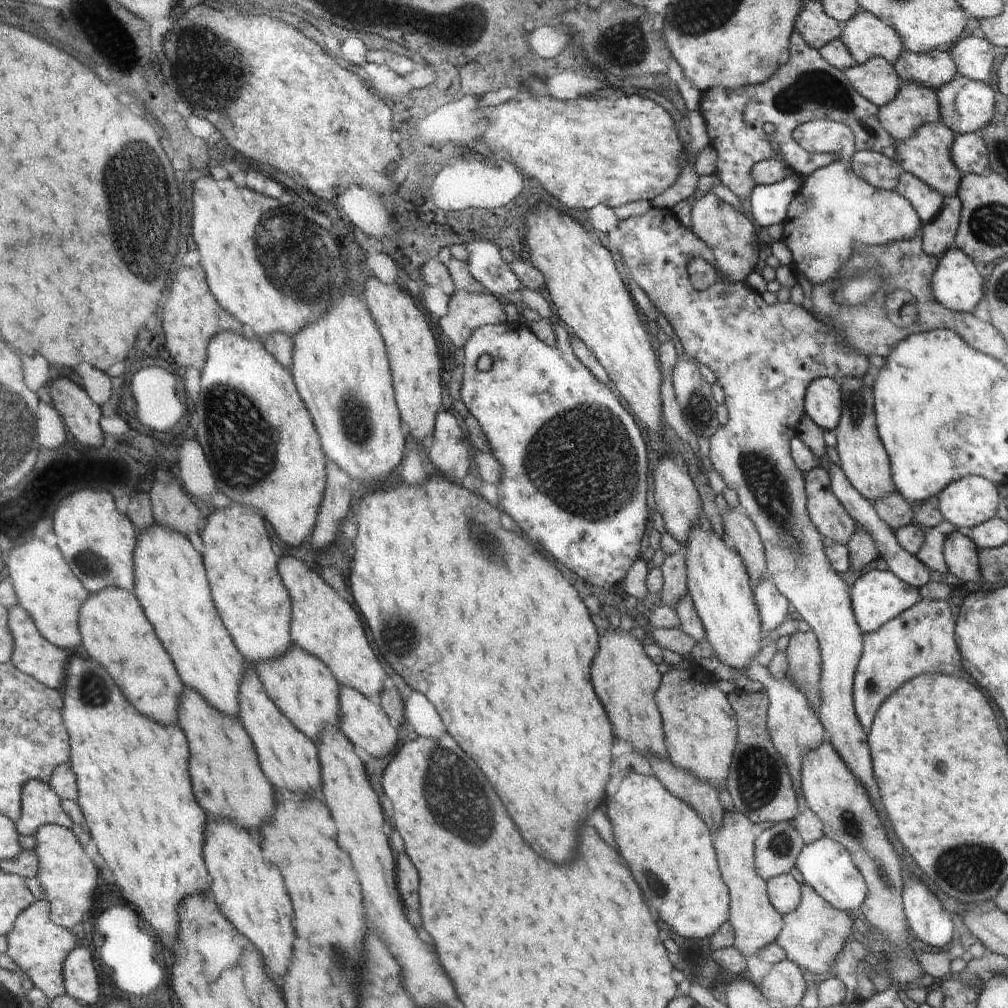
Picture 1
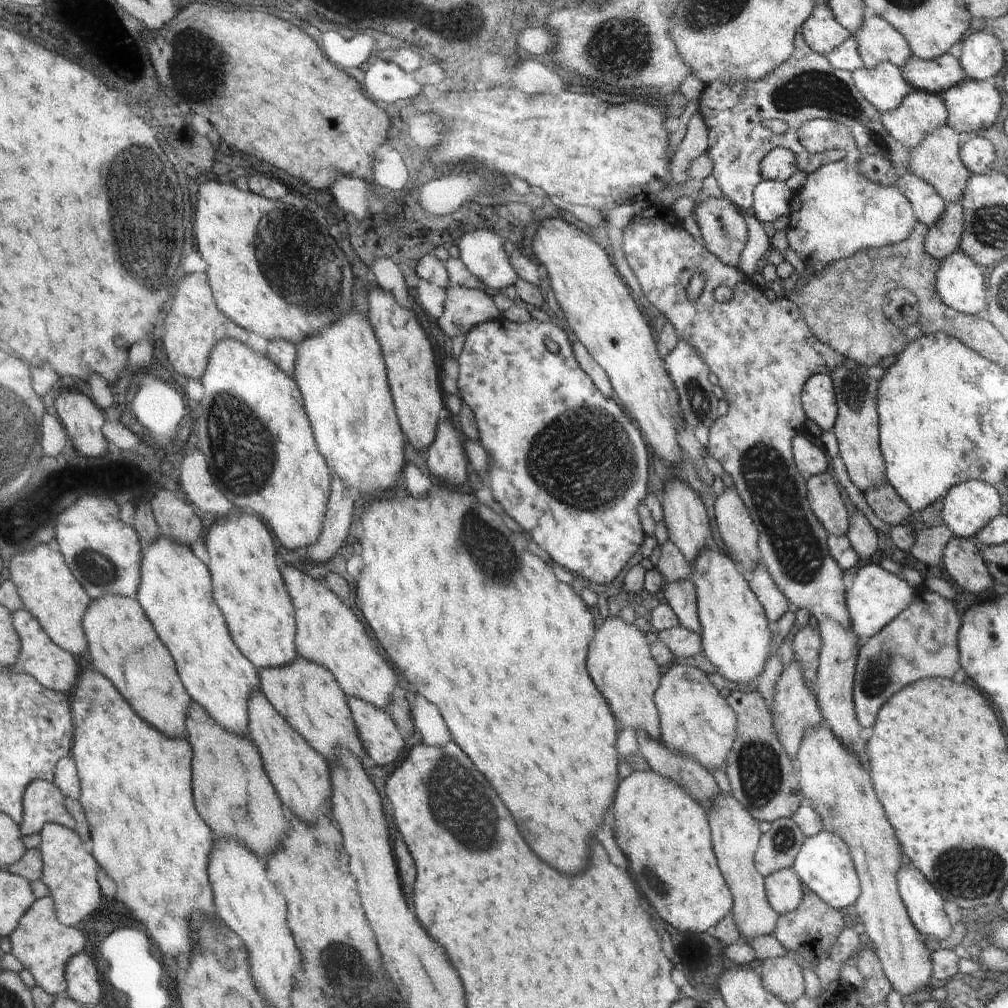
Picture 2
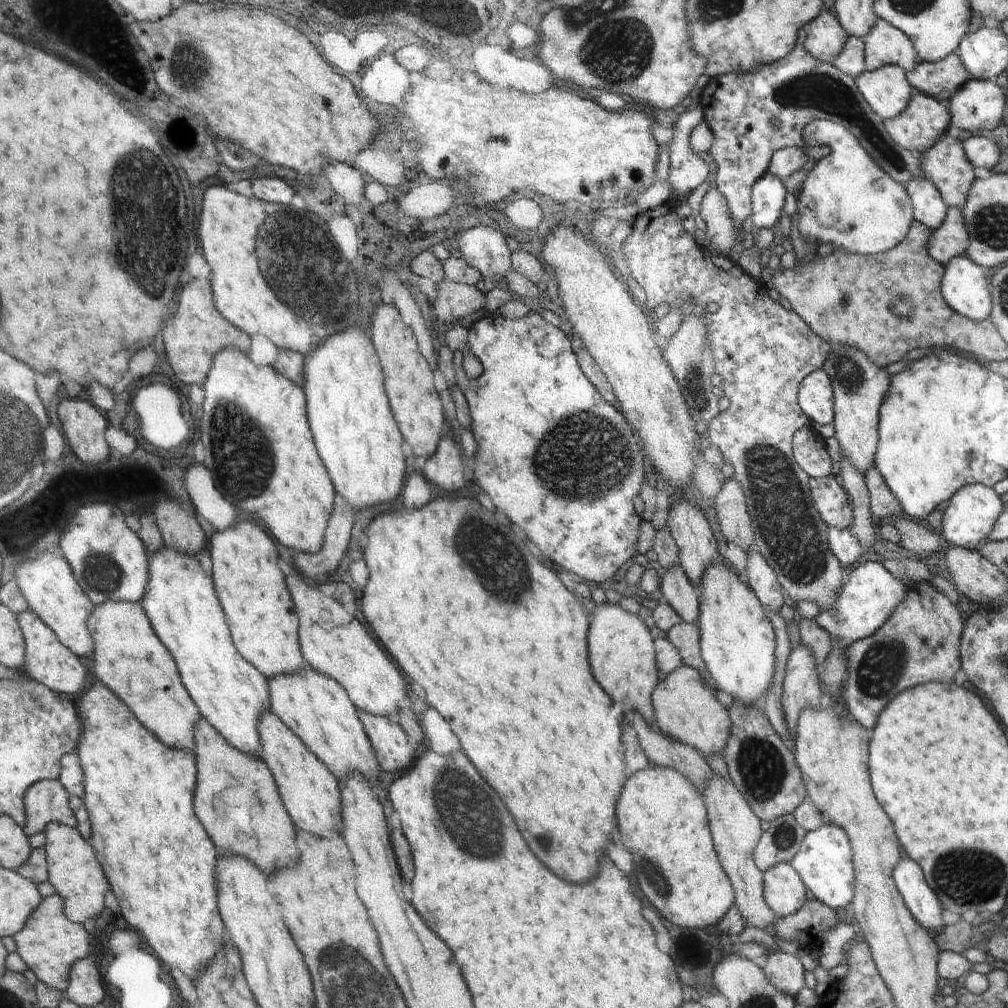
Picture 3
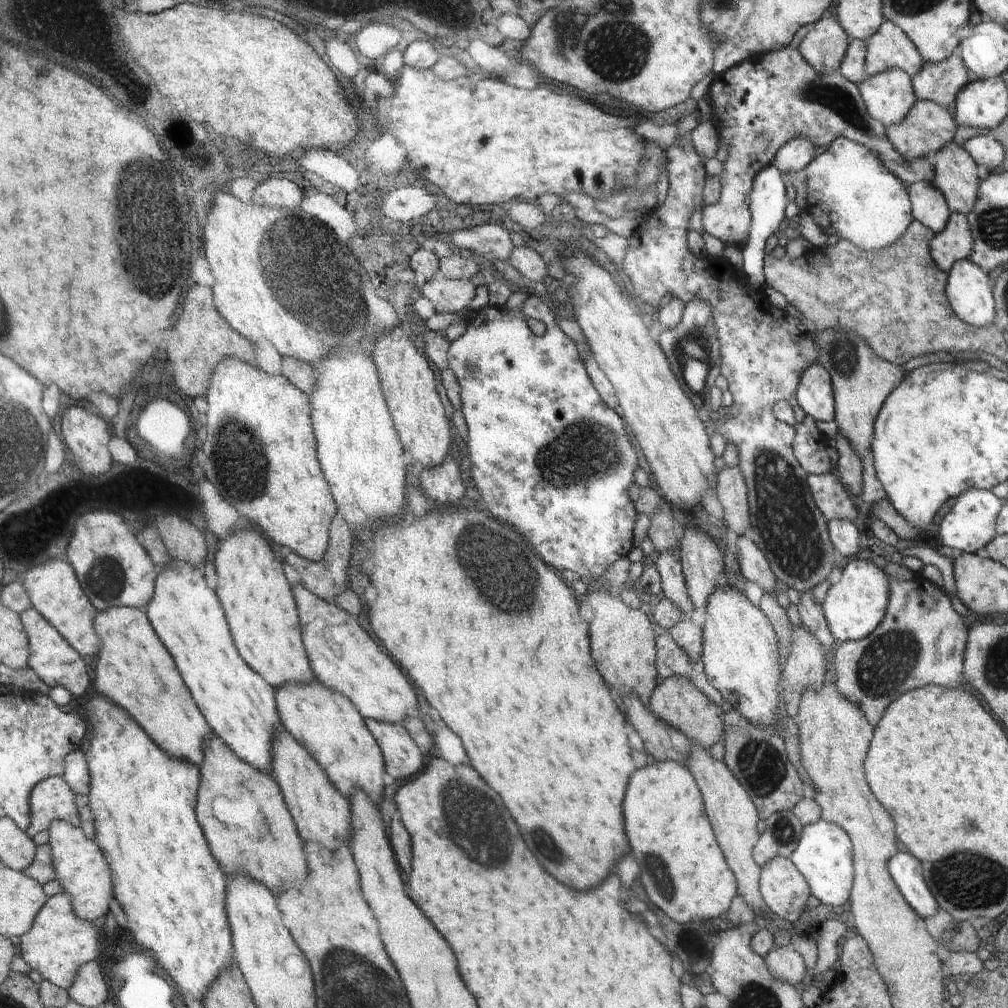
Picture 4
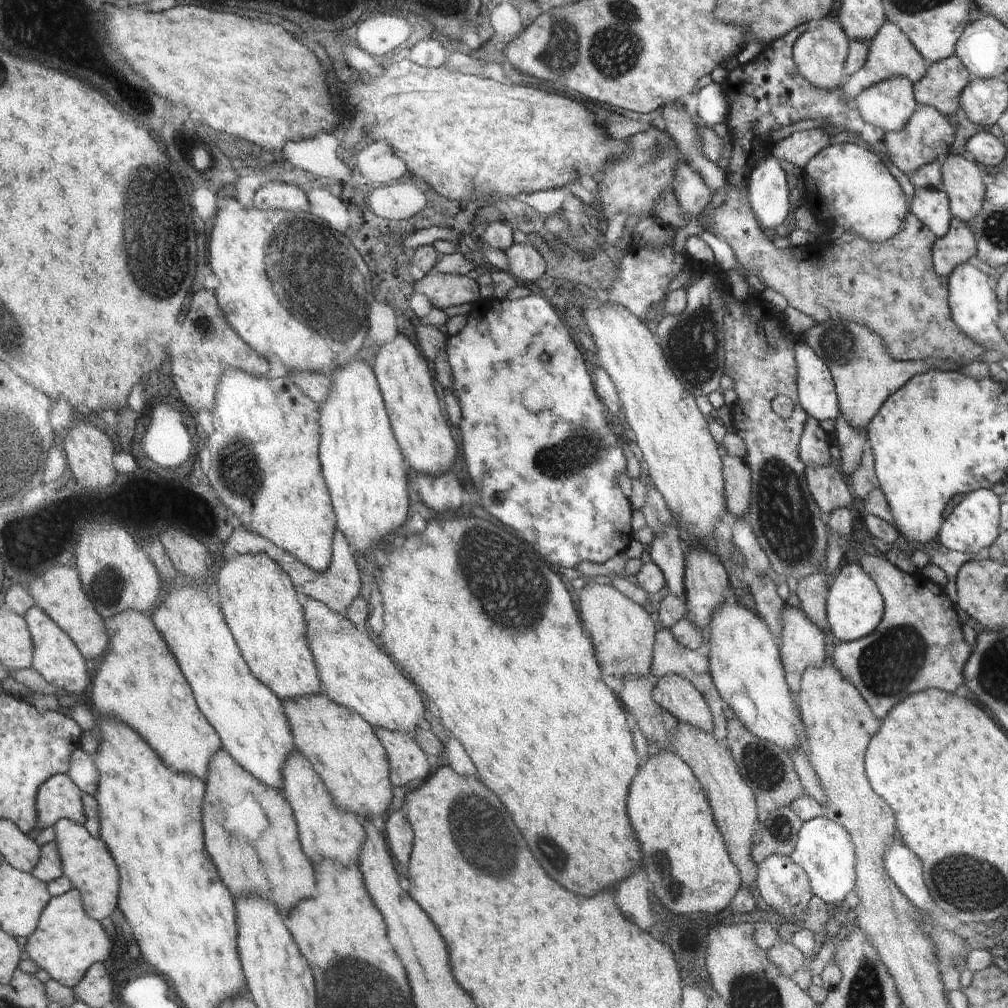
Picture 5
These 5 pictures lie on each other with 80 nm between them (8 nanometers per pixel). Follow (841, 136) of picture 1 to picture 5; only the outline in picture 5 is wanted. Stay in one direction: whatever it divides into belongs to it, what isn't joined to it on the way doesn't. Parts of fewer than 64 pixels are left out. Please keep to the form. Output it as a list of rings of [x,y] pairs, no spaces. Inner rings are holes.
[[[850,142],[832,144],[810,160],[803,177],[810,210],[831,228],[840,226],[870,242],[884,242],[897,236],[909,217],[908,200],[900,184],[869,147]]]

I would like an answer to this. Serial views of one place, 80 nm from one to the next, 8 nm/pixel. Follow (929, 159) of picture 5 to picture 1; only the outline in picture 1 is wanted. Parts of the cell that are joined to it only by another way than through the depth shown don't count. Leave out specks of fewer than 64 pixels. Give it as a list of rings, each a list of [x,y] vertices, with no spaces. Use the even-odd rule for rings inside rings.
[[[903,82],[892,102],[878,107],[881,124],[895,140],[903,141],[926,123],[941,120],[937,91],[913,82]]]

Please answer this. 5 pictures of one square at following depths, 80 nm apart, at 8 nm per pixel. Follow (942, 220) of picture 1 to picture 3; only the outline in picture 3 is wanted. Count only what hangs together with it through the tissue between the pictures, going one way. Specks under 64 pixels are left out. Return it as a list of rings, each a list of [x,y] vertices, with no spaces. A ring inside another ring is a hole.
[[[948,206],[946,220],[940,227],[933,229],[932,233],[928,242],[929,253],[943,266],[968,250],[969,233],[960,207]]]

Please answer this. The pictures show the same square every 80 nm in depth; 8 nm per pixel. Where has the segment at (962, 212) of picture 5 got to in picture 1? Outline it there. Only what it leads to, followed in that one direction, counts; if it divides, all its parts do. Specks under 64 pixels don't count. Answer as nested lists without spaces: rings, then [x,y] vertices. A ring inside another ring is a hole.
[[[942,121],[926,123],[924,126],[920,126],[910,138],[903,141],[896,140],[898,152],[895,160],[903,172],[922,179],[927,185],[930,185],[930,188],[941,192],[944,197],[956,195],[962,180],[962,172],[958,170],[952,160],[951,148],[955,136],[955,132]]]

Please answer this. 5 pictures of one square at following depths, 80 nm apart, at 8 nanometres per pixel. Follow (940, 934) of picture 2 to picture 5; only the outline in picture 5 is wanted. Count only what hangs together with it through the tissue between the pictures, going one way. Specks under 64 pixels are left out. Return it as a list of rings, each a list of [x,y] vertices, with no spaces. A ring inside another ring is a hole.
[[[895,837],[890,840],[890,845],[886,848],[884,864],[886,873],[909,901],[920,910],[932,915],[936,904],[924,886],[922,864],[918,856]]]

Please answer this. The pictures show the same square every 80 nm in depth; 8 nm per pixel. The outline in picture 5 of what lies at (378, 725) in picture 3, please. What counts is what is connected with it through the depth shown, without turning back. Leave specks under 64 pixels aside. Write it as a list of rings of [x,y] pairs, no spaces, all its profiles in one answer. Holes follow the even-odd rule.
[[[377,728],[375,732],[389,754],[393,786],[406,786],[414,780],[425,782],[428,779],[433,771],[428,754],[409,734],[392,732],[386,728]]]

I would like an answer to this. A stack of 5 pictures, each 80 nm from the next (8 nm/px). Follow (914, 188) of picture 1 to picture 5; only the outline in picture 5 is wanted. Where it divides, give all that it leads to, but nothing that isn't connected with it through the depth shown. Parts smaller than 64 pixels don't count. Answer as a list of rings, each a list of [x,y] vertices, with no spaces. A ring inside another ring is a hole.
[[[918,188],[911,204],[914,216],[924,222],[936,238],[949,234],[953,216],[949,208],[949,194],[944,189]]]

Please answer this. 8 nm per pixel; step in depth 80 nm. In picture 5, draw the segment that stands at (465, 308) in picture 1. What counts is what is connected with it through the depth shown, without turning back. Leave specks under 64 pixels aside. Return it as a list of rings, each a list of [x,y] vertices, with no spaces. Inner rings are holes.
[[[432,270],[415,283],[415,291],[424,294],[437,309],[472,304],[482,298],[480,285],[467,276],[446,275]]]

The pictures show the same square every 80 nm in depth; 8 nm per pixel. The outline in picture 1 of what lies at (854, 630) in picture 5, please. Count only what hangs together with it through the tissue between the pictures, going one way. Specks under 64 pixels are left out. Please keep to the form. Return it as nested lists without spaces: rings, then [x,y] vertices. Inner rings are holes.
[[[876,568],[868,570],[855,579],[852,588],[853,612],[856,614],[857,623],[864,634],[880,630],[890,619],[896,618],[923,599],[921,587],[916,588],[902,582],[889,570],[881,571]]]

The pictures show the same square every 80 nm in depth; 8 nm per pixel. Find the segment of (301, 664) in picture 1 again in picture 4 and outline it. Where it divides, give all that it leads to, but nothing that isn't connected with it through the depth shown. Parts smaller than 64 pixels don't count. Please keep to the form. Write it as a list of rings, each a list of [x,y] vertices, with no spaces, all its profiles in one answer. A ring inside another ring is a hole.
[[[314,678],[309,683],[288,683],[276,688],[276,703],[282,726],[321,764],[346,798],[356,789],[382,797],[385,761],[381,747],[370,732],[368,721],[347,696]]]

